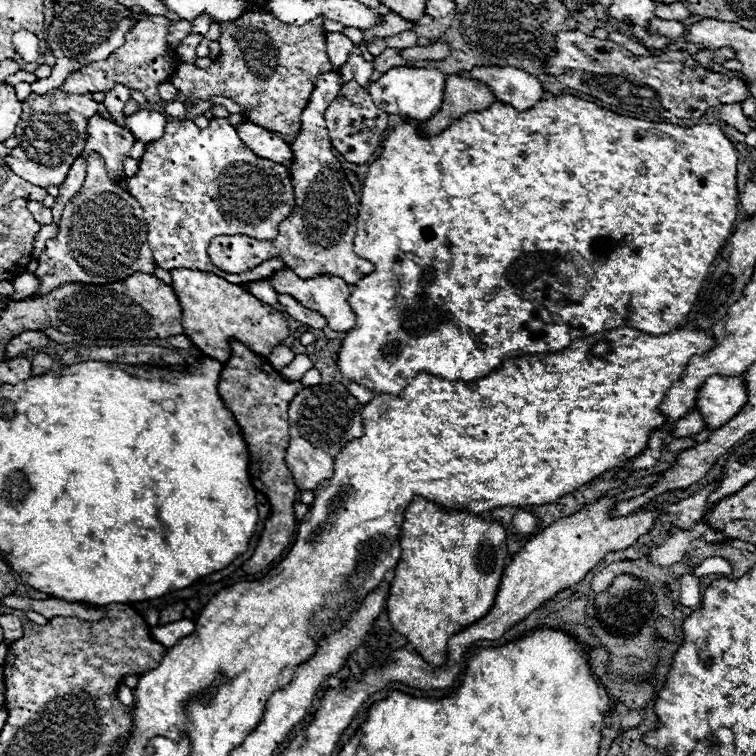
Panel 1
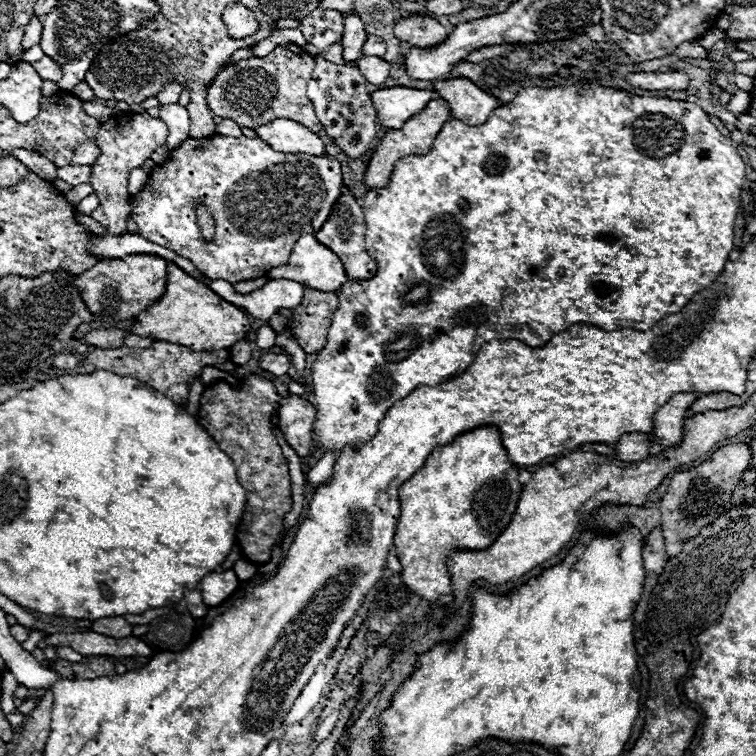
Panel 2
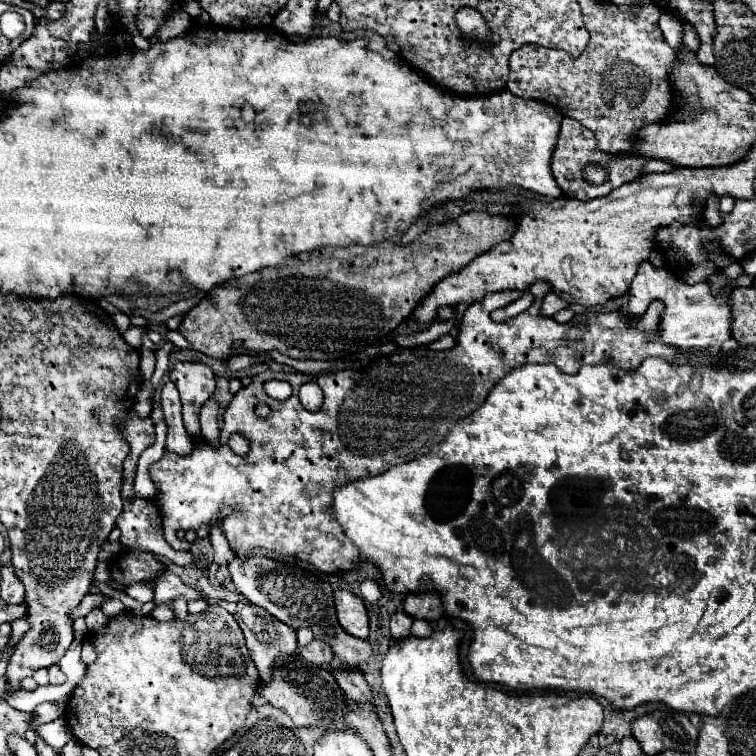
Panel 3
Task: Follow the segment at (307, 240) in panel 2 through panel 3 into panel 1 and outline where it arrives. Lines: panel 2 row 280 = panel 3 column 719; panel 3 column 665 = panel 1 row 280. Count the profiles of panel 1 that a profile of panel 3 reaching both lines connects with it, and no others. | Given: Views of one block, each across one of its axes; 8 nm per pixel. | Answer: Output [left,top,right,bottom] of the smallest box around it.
[268,268,356,332]

